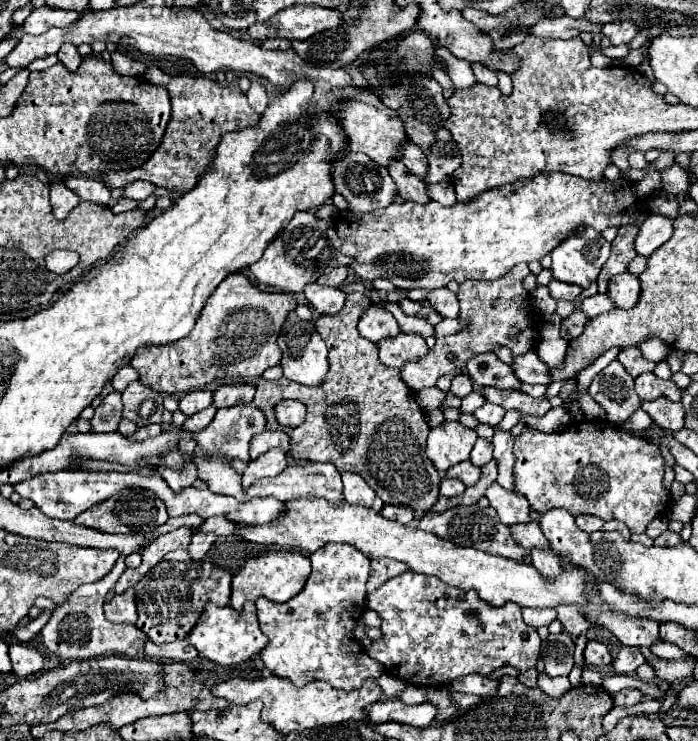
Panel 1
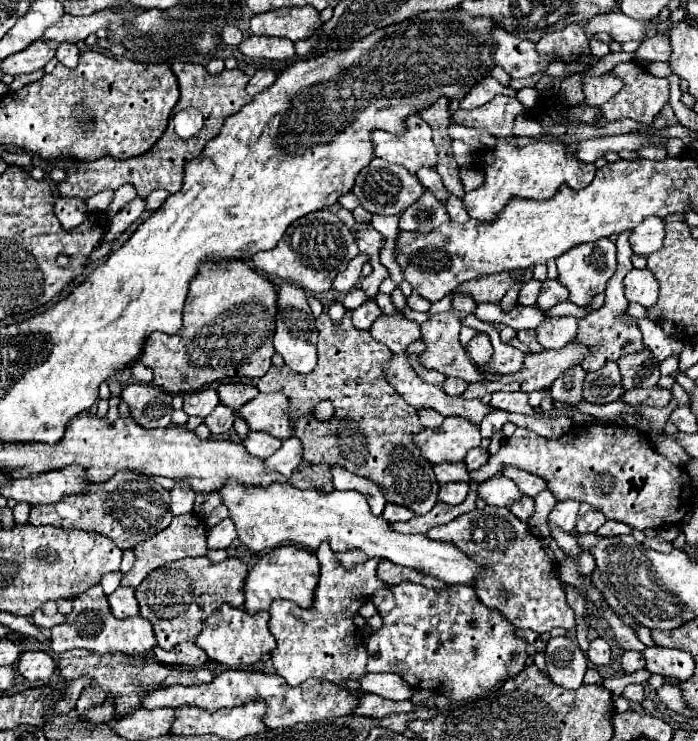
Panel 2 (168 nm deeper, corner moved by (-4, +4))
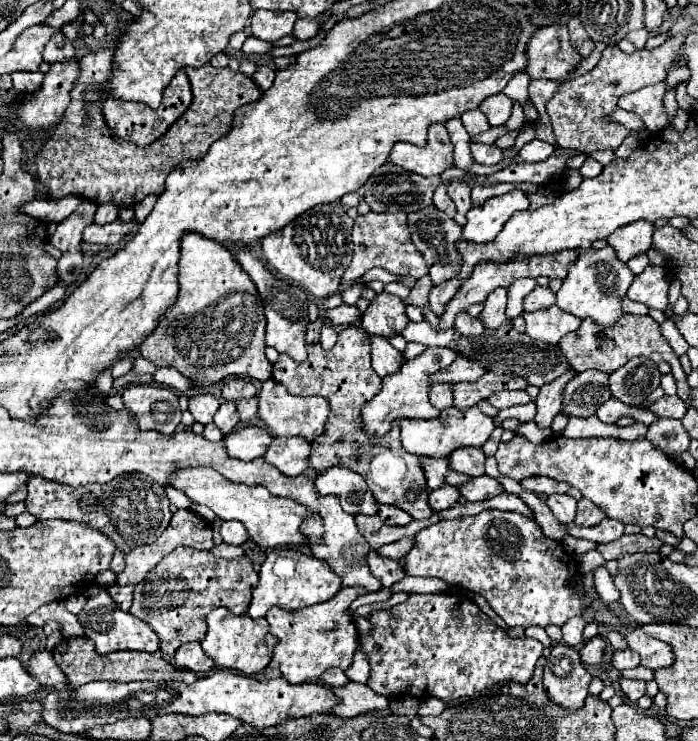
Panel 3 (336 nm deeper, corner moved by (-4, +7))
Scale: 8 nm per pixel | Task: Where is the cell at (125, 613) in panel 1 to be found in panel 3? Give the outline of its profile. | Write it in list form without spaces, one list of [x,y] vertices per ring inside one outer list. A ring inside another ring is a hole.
[[[110,586],[108,588],[108,594],[114,598],[114,602],[120,606],[120,610],[128,612],[130,606],[132,606],[132,592],[134,592],[134,586]]]

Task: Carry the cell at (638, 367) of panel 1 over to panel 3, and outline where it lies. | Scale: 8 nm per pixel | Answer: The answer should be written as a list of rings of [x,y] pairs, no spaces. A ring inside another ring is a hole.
[[[632,358],[610,374],[612,396],[630,406],[644,404],[658,386],[660,370],[650,358]]]

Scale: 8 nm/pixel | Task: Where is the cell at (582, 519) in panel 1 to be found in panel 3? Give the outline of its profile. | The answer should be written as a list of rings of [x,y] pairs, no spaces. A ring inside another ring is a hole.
[[[586,498],[578,500],[578,512],[576,512],[576,520],[574,520],[576,526],[590,528],[590,526],[600,524],[604,518],[606,518],[606,514],[598,506],[594,506],[590,500],[586,500]]]

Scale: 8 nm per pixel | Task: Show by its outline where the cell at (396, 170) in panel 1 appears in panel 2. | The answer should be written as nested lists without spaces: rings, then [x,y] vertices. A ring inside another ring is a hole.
[[[426,191],[424,197],[420,201],[416,201],[416,205],[408,207],[400,215],[400,229],[426,235],[426,233],[432,233],[434,229],[438,229],[446,221],[450,221],[446,207],[440,205],[440,201],[436,201],[436,197]]]

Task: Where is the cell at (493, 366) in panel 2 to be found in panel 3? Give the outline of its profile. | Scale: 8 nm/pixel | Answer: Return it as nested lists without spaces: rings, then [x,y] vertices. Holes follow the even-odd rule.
[[[456,358],[448,368],[436,372],[432,382],[472,382],[484,376],[488,370],[480,366],[480,362],[472,362],[472,358]]]

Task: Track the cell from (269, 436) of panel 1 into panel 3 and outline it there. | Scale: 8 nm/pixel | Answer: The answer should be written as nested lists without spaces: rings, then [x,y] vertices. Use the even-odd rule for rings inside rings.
[[[246,426],[242,430],[230,432],[224,438],[224,444],[228,448],[228,456],[250,462],[254,458],[260,458],[268,450],[272,440],[274,440],[272,434],[268,434],[264,428]]]

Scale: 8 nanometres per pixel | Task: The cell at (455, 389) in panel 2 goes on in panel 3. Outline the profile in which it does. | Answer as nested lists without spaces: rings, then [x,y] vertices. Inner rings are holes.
[[[432,384],[432,390],[430,390],[430,402],[438,408],[438,410],[444,410],[448,406],[452,406],[452,384]]]

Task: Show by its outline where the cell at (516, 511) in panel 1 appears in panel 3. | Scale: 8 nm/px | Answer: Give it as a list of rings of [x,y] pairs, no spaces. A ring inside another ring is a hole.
[[[478,476],[474,478],[472,482],[466,482],[462,486],[458,486],[458,490],[462,492],[462,496],[470,502],[478,502],[478,500],[488,500],[488,498],[494,498],[498,496],[504,488],[502,484],[492,478],[492,476]]]

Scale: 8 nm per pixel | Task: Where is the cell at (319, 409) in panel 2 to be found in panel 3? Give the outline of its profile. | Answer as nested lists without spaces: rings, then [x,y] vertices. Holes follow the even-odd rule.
[[[266,380],[262,384],[260,394],[258,394],[258,416],[266,424],[268,432],[274,438],[278,438],[278,436],[302,436],[308,442],[312,442],[318,434],[324,432],[324,424],[328,420],[328,414],[330,414],[330,406],[328,406],[326,398],[292,396],[286,392],[284,386],[280,386],[274,380]]]

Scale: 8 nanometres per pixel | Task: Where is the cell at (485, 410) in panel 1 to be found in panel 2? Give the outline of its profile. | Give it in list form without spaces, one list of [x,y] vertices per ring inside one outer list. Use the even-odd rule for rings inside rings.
[[[494,409],[488,417],[484,417],[484,421],[480,423],[480,429],[482,429],[482,437],[486,439],[492,439],[496,431],[502,429],[502,425],[508,421],[508,413],[500,411],[500,409]]]

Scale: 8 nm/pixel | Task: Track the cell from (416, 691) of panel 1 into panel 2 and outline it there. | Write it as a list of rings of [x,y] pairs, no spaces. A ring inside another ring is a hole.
[[[366,673],[360,677],[360,689],[392,701],[406,701],[414,693],[412,687],[396,673]]]

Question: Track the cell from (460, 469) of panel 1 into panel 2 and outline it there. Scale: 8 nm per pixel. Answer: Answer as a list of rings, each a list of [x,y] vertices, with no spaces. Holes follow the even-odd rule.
[[[438,463],[434,465],[434,475],[436,475],[436,481],[438,485],[444,485],[444,483],[454,483],[454,481],[468,481],[468,471],[464,469],[464,463]]]

